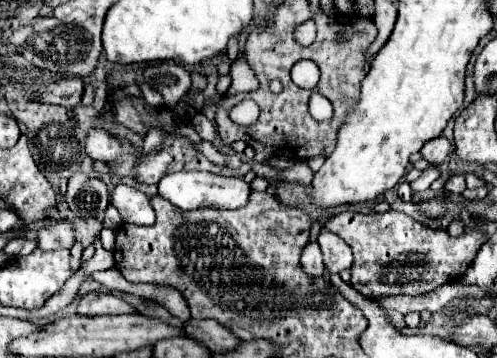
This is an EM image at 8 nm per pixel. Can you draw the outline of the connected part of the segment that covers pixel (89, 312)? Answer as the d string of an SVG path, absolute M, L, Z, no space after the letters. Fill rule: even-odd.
M90 292L80 300L76 312L82 316L108 316L108 314L130 314L136 312L136 308L114 294Z

